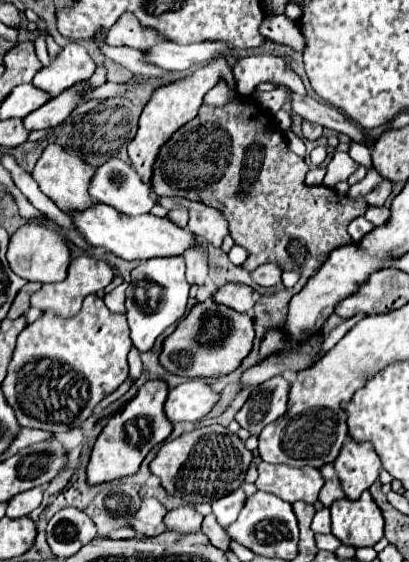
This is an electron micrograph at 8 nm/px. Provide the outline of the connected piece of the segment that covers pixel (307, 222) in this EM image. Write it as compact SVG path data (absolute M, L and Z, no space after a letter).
M255 102L227 104L223 108L201 106L199 114L173 134L173 138L161 148L153 168L153 192L157 196L183 196L219 208L229 220L233 240L243 246L249 256L241 264L245 270L255 270L261 264L273 262L281 270L301 272L305 268L317 270L331 250L351 244L347 226L351 220L365 214L365 208L375 204L375 198L387 198L391 194L391 182L381 182L369 196L351 200L349 196L337 196L331 188L308 186L305 183L309 165L301 156L291 152L275 122L275 116Z

